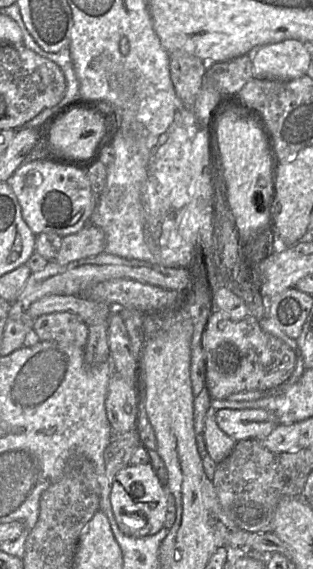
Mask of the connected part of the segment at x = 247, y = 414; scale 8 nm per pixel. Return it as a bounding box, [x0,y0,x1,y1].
[215,408,279,440]

